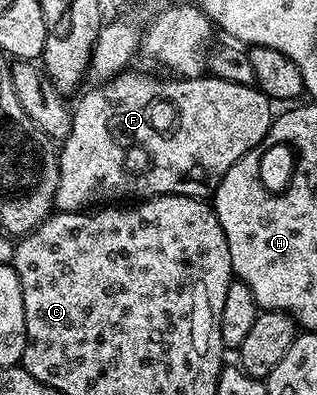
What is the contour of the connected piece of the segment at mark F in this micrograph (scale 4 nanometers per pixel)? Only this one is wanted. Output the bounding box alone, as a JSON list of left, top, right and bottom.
[55,71,274,213]

